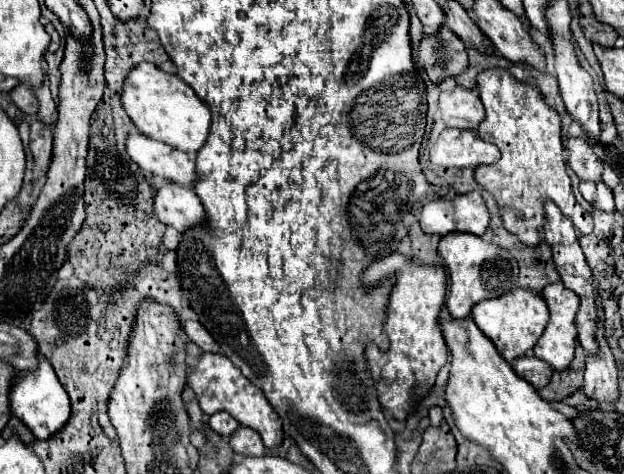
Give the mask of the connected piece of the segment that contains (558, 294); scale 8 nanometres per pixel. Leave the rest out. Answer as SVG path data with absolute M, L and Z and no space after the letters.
M561 282L543 288L543 298L549 306L551 318L533 352L555 370L565 370L575 354L575 312L579 308L579 296L567 290Z

